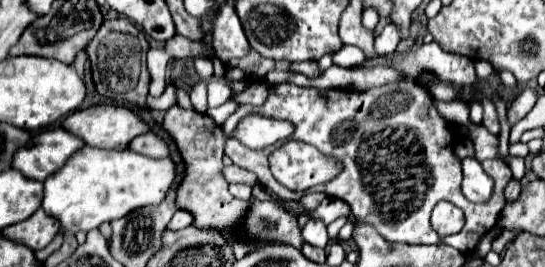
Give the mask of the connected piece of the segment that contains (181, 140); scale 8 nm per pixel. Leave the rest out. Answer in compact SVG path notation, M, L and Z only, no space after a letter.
M172 106L162 122L164 130L172 134L172 138L178 144L178 150L186 162L186 176L182 184L178 186L178 200L176 206L184 208L194 214L194 226L214 230L228 240L234 240L238 244L244 244L250 248L250 240L244 238L244 220L254 202L258 202L254 196L250 200L238 200L230 194L228 182L222 174L222 156L224 156L224 140L220 126L206 114L196 114L192 110L184 110L180 106Z

